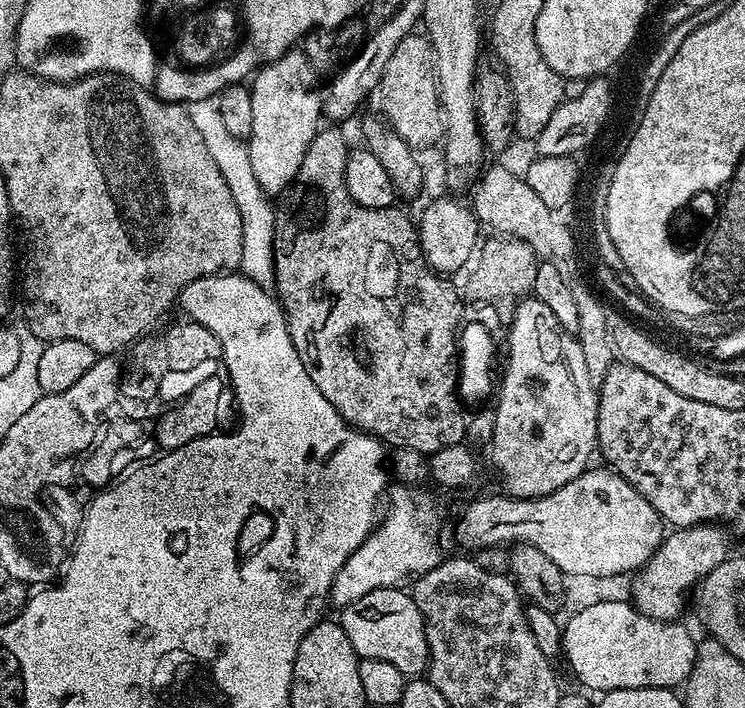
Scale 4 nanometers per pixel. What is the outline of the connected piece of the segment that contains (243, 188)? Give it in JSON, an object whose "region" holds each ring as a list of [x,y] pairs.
{"region":[[[215,96],[193,100],[187,105],[190,114],[190,122],[194,122],[203,145],[210,152],[210,158],[214,158],[214,166],[222,172],[222,178],[226,178],[226,186],[230,186],[230,198],[234,198],[234,206],[238,206],[238,214],[242,218],[242,258],[239,271],[246,278],[250,278],[258,286],[269,290],[275,289],[276,271],[274,270],[274,258],[276,251],[273,248],[276,237],[277,213],[272,213],[272,204],[269,193],[258,186],[258,178],[254,178],[254,170],[250,166],[250,154],[248,145],[243,140],[234,138],[222,119],[222,110],[218,110],[218,99]]]}

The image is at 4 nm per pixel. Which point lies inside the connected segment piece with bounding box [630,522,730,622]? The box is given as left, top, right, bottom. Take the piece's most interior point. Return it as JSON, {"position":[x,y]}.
{"position":[685,555]}

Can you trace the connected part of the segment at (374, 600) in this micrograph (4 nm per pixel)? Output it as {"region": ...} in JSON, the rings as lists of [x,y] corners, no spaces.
{"region":[[[379,588],[362,594],[358,603],[347,604],[342,609],[338,622],[357,656],[389,663],[405,678],[419,677],[427,669],[428,643],[422,614],[404,588]]]}

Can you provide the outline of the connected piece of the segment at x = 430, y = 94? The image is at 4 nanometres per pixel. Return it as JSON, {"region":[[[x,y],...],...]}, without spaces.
{"region":[[[413,34],[398,42],[390,62],[386,62],[386,70],[382,70],[379,95],[383,119],[407,144],[439,145],[443,141],[444,109],[440,107],[440,87],[436,81],[436,55],[427,35]]]}

